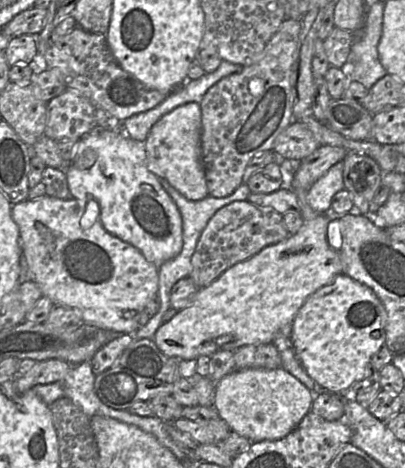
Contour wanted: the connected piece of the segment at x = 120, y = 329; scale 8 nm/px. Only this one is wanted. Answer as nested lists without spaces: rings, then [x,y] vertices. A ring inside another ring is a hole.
[[[47,195],[35,200],[26,199],[23,202],[12,205],[11,214],[14,222],[19,228],[20,247],[28,266],[28,273],[31,276],[31,280],[35,281],[40,287],[43,296],[48,297],[55,306],[80,310],[83,323],[96,326],[109,332],[134,334],[139,328],[138,319],[141,312],[145,311],[146,305],[150,300],[157,297],[159,267],[149,262],[137,248],[108,233],[102,226],[100,213],[98,220],[96,220],[88,229],[82,228],[80,222],[86,212],[86,208],[80,208],[78,202],[74,198],[71,200],[62,200]]]

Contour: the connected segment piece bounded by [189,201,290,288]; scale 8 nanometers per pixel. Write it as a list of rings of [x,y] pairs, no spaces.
[[[234,201],[220,208],[207,223],[191,258],[191,273],[199,288],[205,288],[233,265],[245,261],[263,248],[286,240],[290,236],[283,215],[262,211],[248,201]]]

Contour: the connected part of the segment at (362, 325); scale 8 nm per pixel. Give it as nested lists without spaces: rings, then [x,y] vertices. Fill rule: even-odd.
[[[339,274],[334,280],[328,284],[317,290],[315,293],[310,295],[302,307],[297,312],[291,328],[291,341],[293,347],[295,349],[296,355],[307,374],[315,381],[318,387],[323,391],[329,391],[336,394],[346,394],[350,388],[357,382],[363,379],[366,371],[366,367],[370,364],[371,357],[379,351],[381,347],[385,344],[385,324],[386,324],[386,312],[385,309],[373,292],[371,288],[368,286],[350,278],[347,275]]]

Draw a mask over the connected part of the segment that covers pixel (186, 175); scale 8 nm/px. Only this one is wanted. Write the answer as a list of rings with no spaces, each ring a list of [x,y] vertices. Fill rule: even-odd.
[[[190,102],[162,116],[152,126],[144,141],[148,170],[157,177],[167,180],[174,189],[190,201],[200,201],[208,196],[200,136],[200,104]]]

